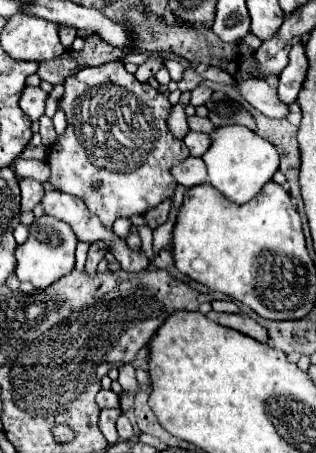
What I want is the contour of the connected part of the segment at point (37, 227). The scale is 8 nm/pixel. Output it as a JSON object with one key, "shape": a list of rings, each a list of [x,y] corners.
{"shape":[[[48,214],[34,220],[28,226],[28,230],[30,230],[28,240],[16,248],[16,276],[18,280],[32,282],[34,288],[42,290],[74,270],[74,250],[78,238],[72,232],[70,224],[64,224],[62,220],[56,220],[54,216]]]}

